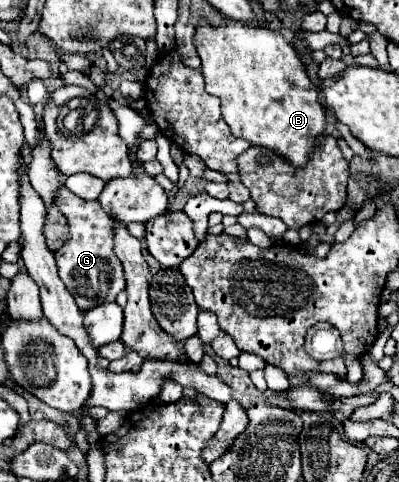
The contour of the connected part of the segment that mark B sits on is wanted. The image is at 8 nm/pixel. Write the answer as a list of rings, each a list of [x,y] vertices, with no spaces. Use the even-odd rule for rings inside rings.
[[[202,22],[196,30],[194,46],[202,60],[200,70],[206,80],[206,92],[220,96],[222,118],[232,134],[248,140],[252,146],[276,152],[292,168],[304,168],[316,148],[316,136],[324,134],[326,112],[318,100],[316,86],[306,74],[306,68],[302,68],[302,60],[298,60],[296,48],[276,30],[248,28],[240,22],[230,22],[220,28],[210,28],[210,24]]]

